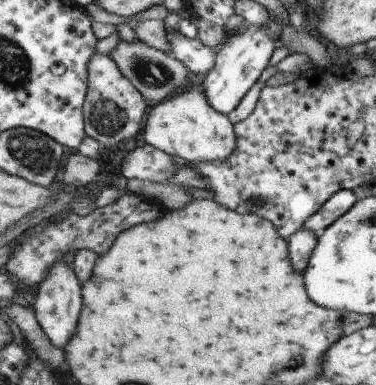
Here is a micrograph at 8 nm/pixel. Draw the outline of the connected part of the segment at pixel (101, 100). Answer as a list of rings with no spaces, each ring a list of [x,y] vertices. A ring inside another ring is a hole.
[[[96,53],[89,64],[89,91],[85,100],[85,130],[104,148],[116,148],[120,142],[134,138],[144,124],[148,102],[144,95],[120,72],[108,55]]]

